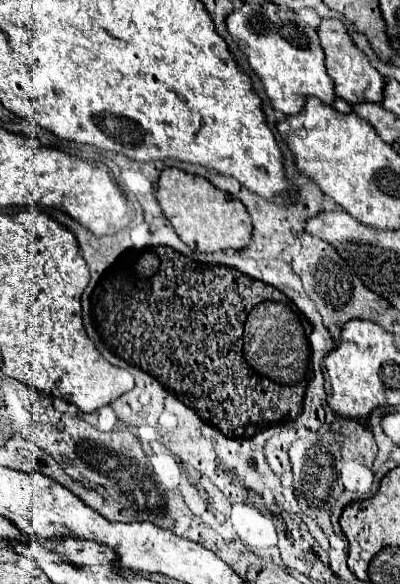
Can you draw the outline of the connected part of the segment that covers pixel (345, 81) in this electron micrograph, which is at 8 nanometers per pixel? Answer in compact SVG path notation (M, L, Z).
M323 19L321 25L317 27L317 35L319 35L321 47L325 53L327 75L335 83L335 95L345 99L349 105L363 103L363 101L379 103L383 99L383 75L375 67L371 67L367 57L355 47L355 43L347 35L343 23L339 19Z

